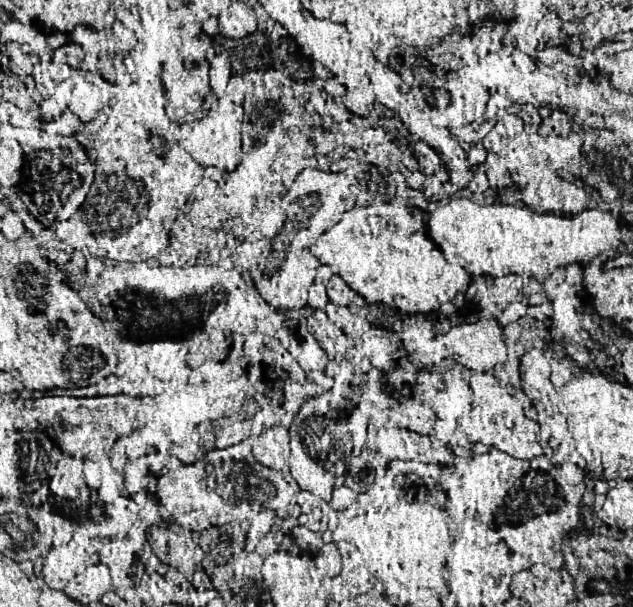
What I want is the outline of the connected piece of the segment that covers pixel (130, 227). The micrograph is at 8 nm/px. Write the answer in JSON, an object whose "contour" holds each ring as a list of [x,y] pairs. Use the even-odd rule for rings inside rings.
{"contour":[[[78,73],[86,81],[92,81],[100,89],[100,111],[96,119],[84,123],[84,133],[96,151],[94,181],[90,183],[84,203],[76,209],[72,219],[84,223],[86,233],[86,257],[144,263],[156,257],[168,245],[168,231],[176,217],[176,209],[186,201],[194,185],[202,179],[202,165],[194,161],[176,141],[176,127],[166,119],[162,105],[154,99],[154,87],[148,81],[110,83],[96,73]]]}

